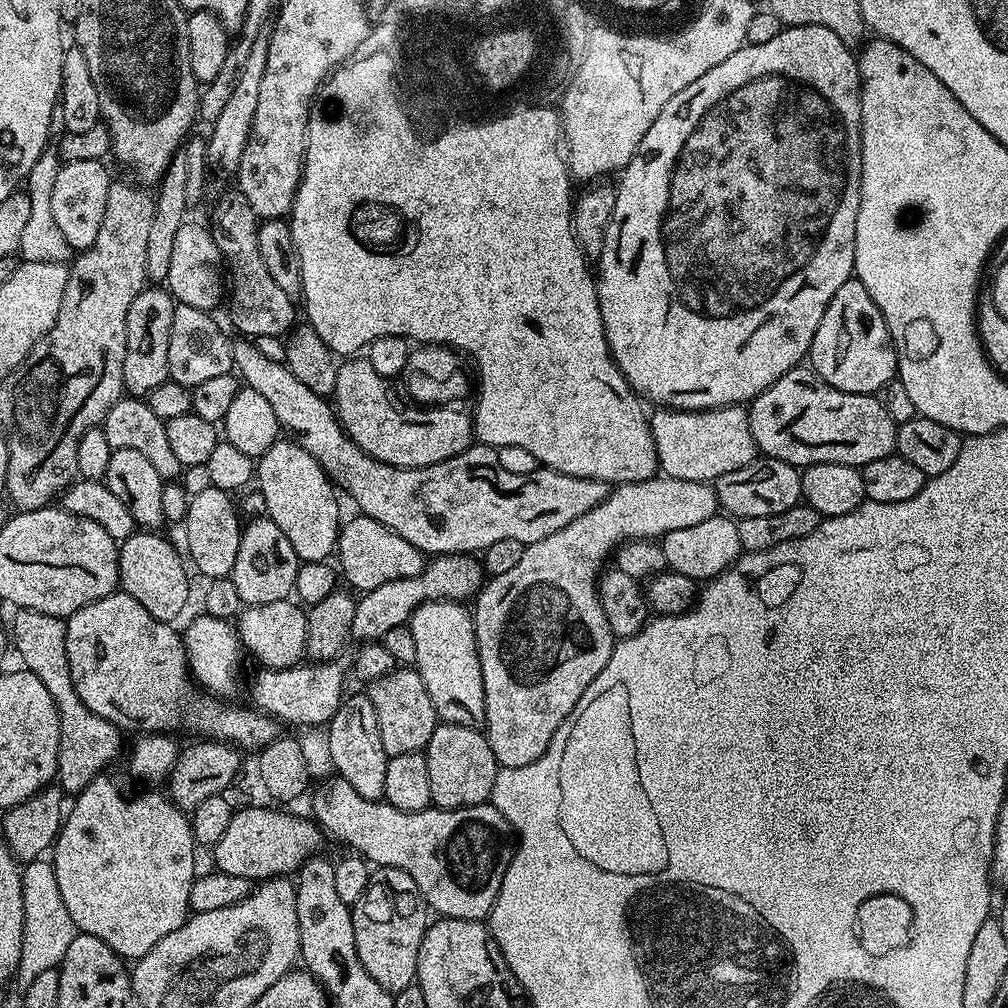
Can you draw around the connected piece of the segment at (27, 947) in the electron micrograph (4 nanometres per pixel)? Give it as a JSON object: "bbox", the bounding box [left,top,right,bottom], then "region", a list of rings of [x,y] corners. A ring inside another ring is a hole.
{"bbox":[14,858,78,990],"region":[[[41,858],[27,861],[20,873],[22,878],[22,910],[24,911],[24,929],[22,930],[22,958],[14,977],[15,987],[23,990],[38,978],[38,974],[51,968],[59,969],[66,958],[70,942],[78,935],[74,918],[62,902],[62,893],[58,890],[58,878],[54,874],[51,859]]]}

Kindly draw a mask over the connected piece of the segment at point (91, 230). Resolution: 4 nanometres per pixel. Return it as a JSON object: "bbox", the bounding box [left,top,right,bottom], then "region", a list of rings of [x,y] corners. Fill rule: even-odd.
{"bbox":[51,160,110,250],"region":[[[70,160],[61,163],[55,179],[51,207],[59,229],[66,236],[72,250],[83,250],[94,246],[98,230],[102,230],[102,214],[106,214],[106,198],[110,175],[99,160]]]}

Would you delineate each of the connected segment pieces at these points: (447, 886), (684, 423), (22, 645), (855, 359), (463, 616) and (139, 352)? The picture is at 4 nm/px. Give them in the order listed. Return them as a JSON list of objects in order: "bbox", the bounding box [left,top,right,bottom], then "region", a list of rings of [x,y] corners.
[{"bbox":[311,778,514,921],"region":[[[331,778],[316,793],[313,791],[312,796],[312,812],[311,819],[320,825],[321,829],[329,837],[332,836],[336,840],[344,839],[349,844],[353,853],[359,854],[368,861],[369,865],[379,866],[381,868],[397,868],[406,874],[410,874],[410,878],[414,878],[414,882],[418,882],[418,890],[424,895],[424,901],[427,902],[429,909],[433,913],[439,914],[441,917],[449,916],[450,918],[462,918],[463,920],[479,920],[483,921],[492,912],[494,902],[498,898],[498,890],[502,886],[502,878],[508,869],[508,863],[512,861],[514,851],[513,841],[508,841],[510,837],[510,825],[508,819],[492,805],[491,802],[486,804],[475,804],[474,806],[466,806],[465,808],[437,808],[435,806],[426,810],[418,810],[417,812],[407,812],[406,810],[398,810],[394,806],[390,806],[386,802],[379,800],[371,800],[370,798],[362,798],[362,794],[358,794],[358,790],[354,790],[354,786],[350,786],[350,782],[339,778]]]},{"bbox":[650,404,757,482],"region":[[[731,404],[728,408],[709,408],[707,412],[681,412],[657,407],[650,416],[652,437],[658,454],[658,468],[670,478],[690,482],[714,482],[757,459],[754,434],[750,434],[747,407]]]},{"bbox":[10,608,121,793],"region":[[[21,608],[15,613],[10,627],[10,640],[14,652],[20,655],[23,667],[34,678],[39,678],[50,690],[56,709],[60,711],[60,745],[56,780],[65,793],[81,792],[93,778],[101,775],[104,768],[120,752],[121,729],[106,718],[94,714],[78,698],[74,682],[70,678],[70,658],[66,658],[67,623],[61,617],[42,614],[38,610]]]},{"bbox":[810,280,896,394],"region":[[[860,280],[842,282],[842,290],[830,298],[830,306],[826,306],[826,314],[822,314],[814,334],[810,367],[830,386],[847,392],[876,394],[896,376],[896,349],[892,347],[884,315]]]},{"bbox":[406,600,486,729],"region":[[[431,600],[412,611],[412,618],[406,627],[414,634],[415,671],[420,673],[422,682],[426,682],[426,690],[430,694],[430,702],[434,702],[437,717],[445,724],[483,729],[486,724],[486,698],[476,645],[476,622],[473,613],[469,609],[467,612],[464,607],[463,603],[454,600]]]},{"bbox":[124,286,177,398],"region":[[[146,286],[130,302],[130,310],[126,314],[126,358],[124,359],[124,391],[129,397],[146,398],[158,386],[162,386],[170,377],[170,325],[174,323],[174,310],[177,302],[164,286]]]}]

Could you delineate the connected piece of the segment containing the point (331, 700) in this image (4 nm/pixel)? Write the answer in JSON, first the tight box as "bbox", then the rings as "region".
{"bbox":[252,662,346,725],"region":[[[304,662],[295,668],[264,668],[252,684],[252,700],[273,720],[288,724],[327,725],[346,695],[340,662]]]}

